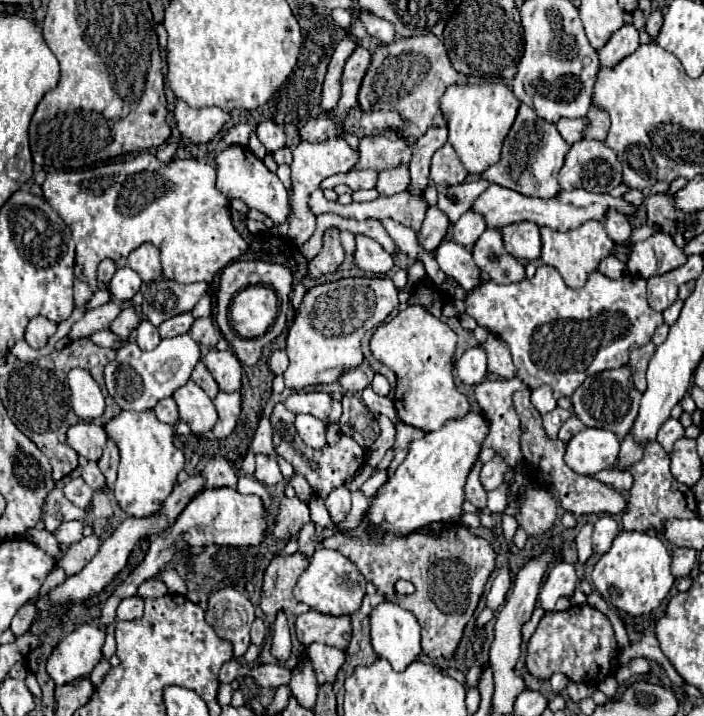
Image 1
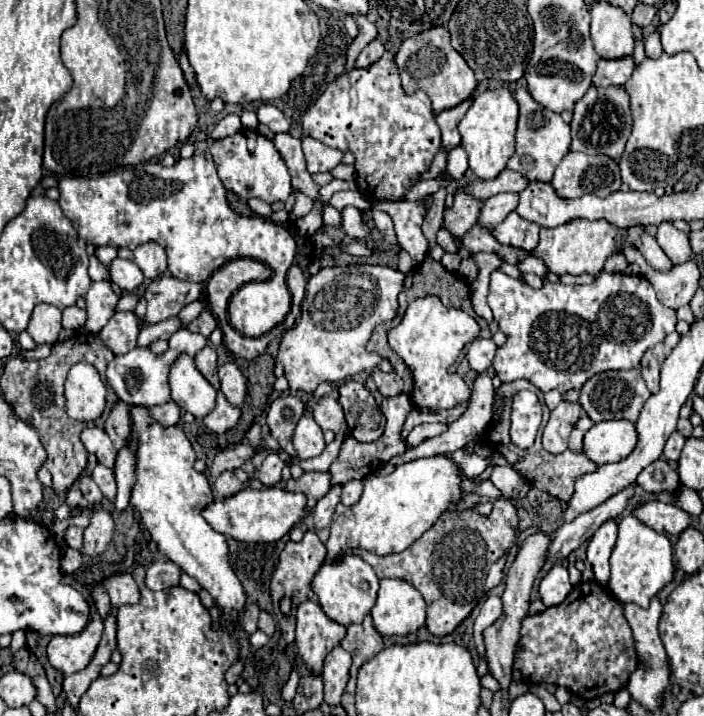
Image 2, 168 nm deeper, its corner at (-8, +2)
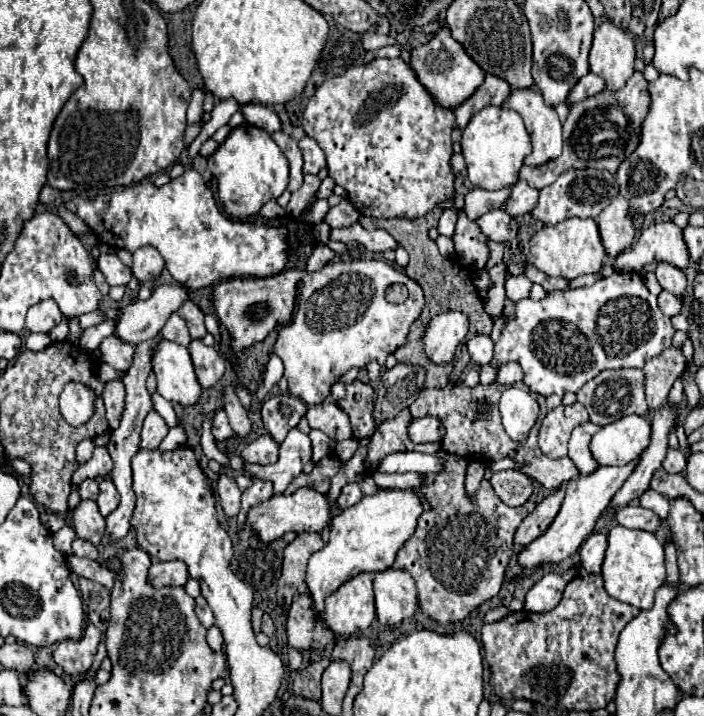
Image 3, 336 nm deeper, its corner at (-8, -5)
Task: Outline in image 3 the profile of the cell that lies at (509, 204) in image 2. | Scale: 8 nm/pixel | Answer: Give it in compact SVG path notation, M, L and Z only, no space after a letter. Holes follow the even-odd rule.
M515 183L511 197L501 205L501 209L513 217L519 217L519 215L531 213L535 209L537 197L539 197L537 189L529 187L527 183Z

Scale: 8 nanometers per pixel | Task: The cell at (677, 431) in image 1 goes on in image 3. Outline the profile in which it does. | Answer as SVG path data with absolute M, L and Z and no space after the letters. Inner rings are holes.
M669 447L667 449L667 455L663 459L663 469L667 473L681 473L685 469L685 455L679 449Z

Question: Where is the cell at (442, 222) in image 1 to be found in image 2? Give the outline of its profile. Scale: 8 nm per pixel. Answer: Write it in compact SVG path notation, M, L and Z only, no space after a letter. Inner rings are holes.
M459 190L455 194L453 206L445 210L445 228L455 236L463 236L477 222L479 214L481 214L481 204L485 204L485 202L473 200L473 196L469 196L469 192Z

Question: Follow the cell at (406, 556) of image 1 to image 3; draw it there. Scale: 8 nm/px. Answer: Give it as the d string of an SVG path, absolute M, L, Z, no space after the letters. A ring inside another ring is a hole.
M447 453L445 473L427 475L429 485L421 487L421 493L429 503L429 507L427 511L423 511L417 531L413 533L413 539L405 543L405 547L397 553L397 559L393 563L393 569L405 569L407 573L411 573L411 577L417 583L421 611L439 625L463 621L473 609L477 609L481 603L489 601L499 593L511 559L513 535L527 515L525 507L507 507L505 503L501 503L489 481L481 481L475 499L469 501L465 493L465 465L467 465L465 459L457 459L455 455Z

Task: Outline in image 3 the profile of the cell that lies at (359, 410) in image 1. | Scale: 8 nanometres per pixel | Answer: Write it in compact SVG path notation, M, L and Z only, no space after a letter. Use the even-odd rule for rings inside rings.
M353 381L351 385L335 383L331 387L331 395L337 401L337 405L349 415L353 437L365 439L371 437L377 429L377 423L373 419L373 387L365 385L361 381Z

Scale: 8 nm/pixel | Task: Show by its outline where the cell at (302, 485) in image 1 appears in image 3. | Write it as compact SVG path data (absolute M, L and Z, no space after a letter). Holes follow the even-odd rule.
M257 437L255 441L251 441L243 451L241 451L241 459L245 463L257 463L257 465L271 465L277 461L277 451L279 445L269 437Z

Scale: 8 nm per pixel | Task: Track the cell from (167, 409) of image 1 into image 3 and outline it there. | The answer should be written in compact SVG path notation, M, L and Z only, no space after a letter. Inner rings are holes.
M149 411L143 423L143 431L141 431L141 447L157 449L163 437L167 435L167 431L169 431L169 425L165 423L165 419L161 419L157 411Z

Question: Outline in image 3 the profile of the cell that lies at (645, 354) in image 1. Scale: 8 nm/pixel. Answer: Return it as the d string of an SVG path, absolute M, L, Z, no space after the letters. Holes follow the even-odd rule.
M673 345L661 351L661 355L649 359L649 363L645 363L643 373L645 373L645 395L647 395L649 411L661 407L661 403L667 399L673 381L683 373L685 367L687 361L683 357L681 347L673 347Z

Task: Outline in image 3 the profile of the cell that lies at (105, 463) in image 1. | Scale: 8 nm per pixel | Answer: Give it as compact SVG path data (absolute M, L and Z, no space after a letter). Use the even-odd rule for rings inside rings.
M121 381L117 383L107 383L105 391L103 391L103 401L105 401L105 409L107 409L107 421L111 431L115 431L119 427L123 409L125 409L125 387Z

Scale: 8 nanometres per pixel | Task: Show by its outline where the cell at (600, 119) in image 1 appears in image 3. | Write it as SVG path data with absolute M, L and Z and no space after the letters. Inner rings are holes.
M635 71L625 87L617 91L605 89L601 91L601 95L585 99L581 103L581 109L577 109L577 113L571 107L571 113L563 123L563 155L541 167L523 165L519 171L519 181L525 181L535 189L543 189L571 167L573 169L595 167L617 173L623 159L629 157L637 149L637 143L641 141L641 123L649 111L649 93L645 91L645 87L647 81L643 73Z

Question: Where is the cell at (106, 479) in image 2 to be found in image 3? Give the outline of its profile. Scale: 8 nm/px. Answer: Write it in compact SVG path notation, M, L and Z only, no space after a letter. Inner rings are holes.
M101 479L99 481L99 489L101 489L101 495L97 499L97 505L99 505L101 515L107 517L111 511L117 509L117 505L119 505L119 493L117 493L117 489L115 489L115 485L113 485L111 479Z

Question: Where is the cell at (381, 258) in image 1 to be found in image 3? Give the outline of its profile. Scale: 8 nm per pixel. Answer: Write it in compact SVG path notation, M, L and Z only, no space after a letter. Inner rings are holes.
M343 199L339 205L331 207L327 217L325 217L325 223L331 227L331 229L343 229L343 227L351 227L359 221L359 211L353 207L353 203L349 199Z

